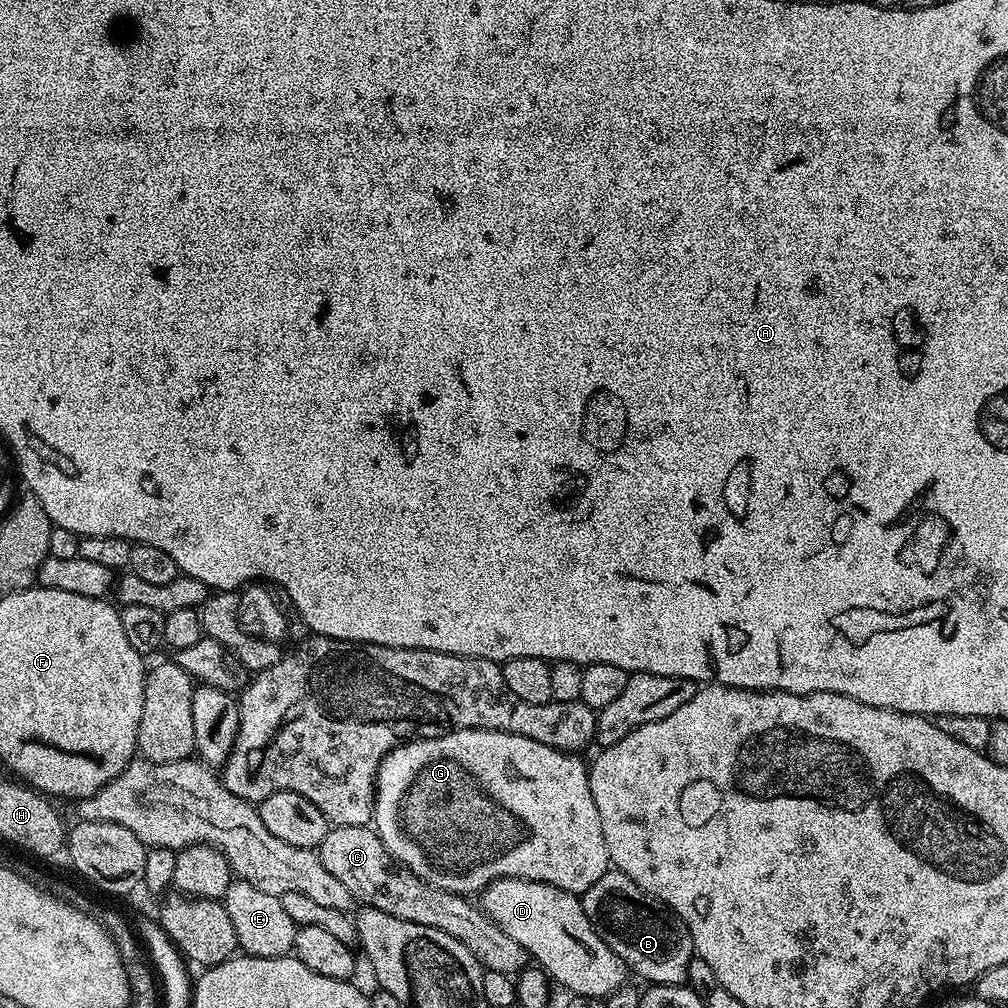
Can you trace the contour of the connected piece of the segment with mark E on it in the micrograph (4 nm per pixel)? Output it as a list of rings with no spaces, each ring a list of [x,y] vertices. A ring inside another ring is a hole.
[[[236,878],[222,898],[226,914],[230,914],[230,923],[234,925],[234,934],[239,951],[246,956],[274,958],[289,955],[294,949],[294,938],[298,925],[282,910],[282,902],[258,886],[250,886],[246,881]]]

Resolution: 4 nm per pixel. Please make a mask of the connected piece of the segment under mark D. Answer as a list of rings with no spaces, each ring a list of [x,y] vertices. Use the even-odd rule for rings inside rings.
[[[502,878],[495,880],[479,893],[478,904],[493,924],[499,926],[506,934],[510,934],[510,938],[514,938],[518,946],[528,951],[529,957],[547,972],[556,984],[558,982],[562,987],[569,988],[572,996],[606,998],[623,984],[629,983],[628,965],[622,962],[622,958],[618,958],[618,954],[614,954],[614,950],[610,950],[608,943],[594,930],[590,918],[586,918],[586,910],[577,893],[558,890],[554,886],[533,880]]]

